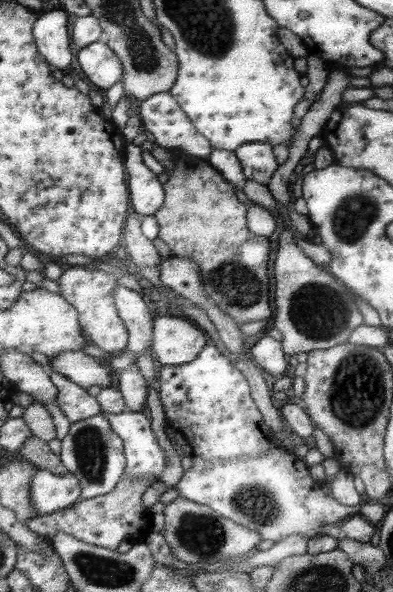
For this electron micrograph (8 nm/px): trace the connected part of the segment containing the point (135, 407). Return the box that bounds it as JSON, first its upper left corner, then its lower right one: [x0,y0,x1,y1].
[117,365,151,413]

